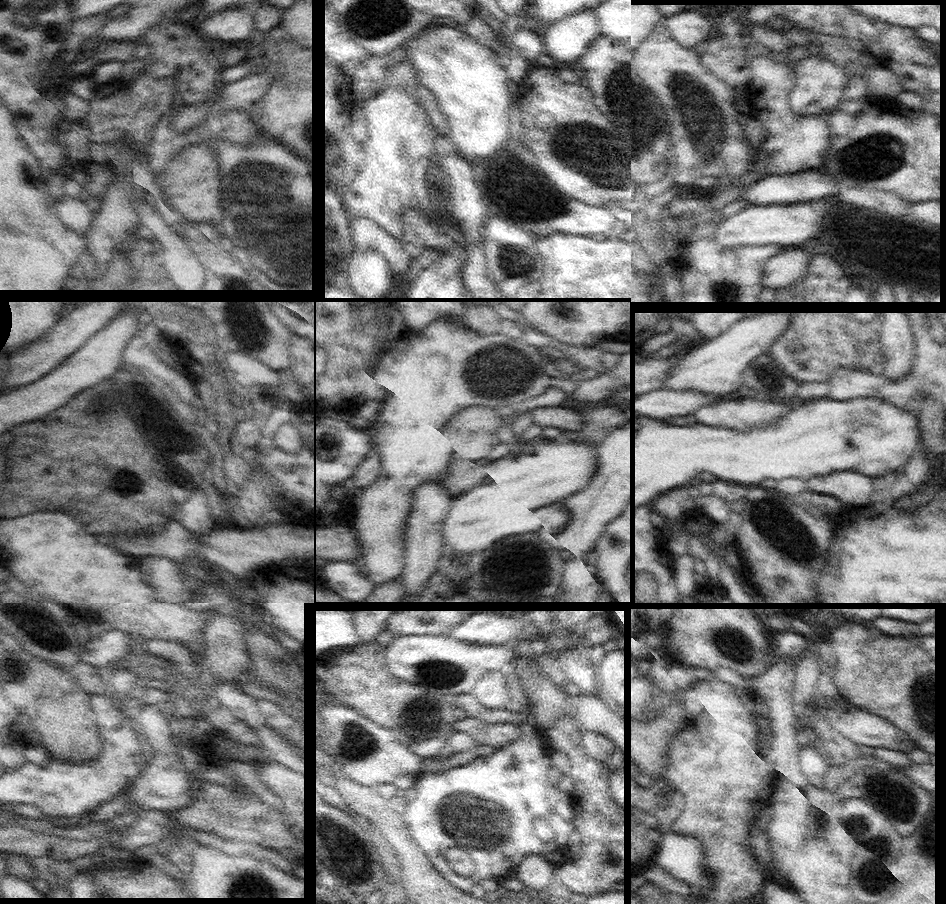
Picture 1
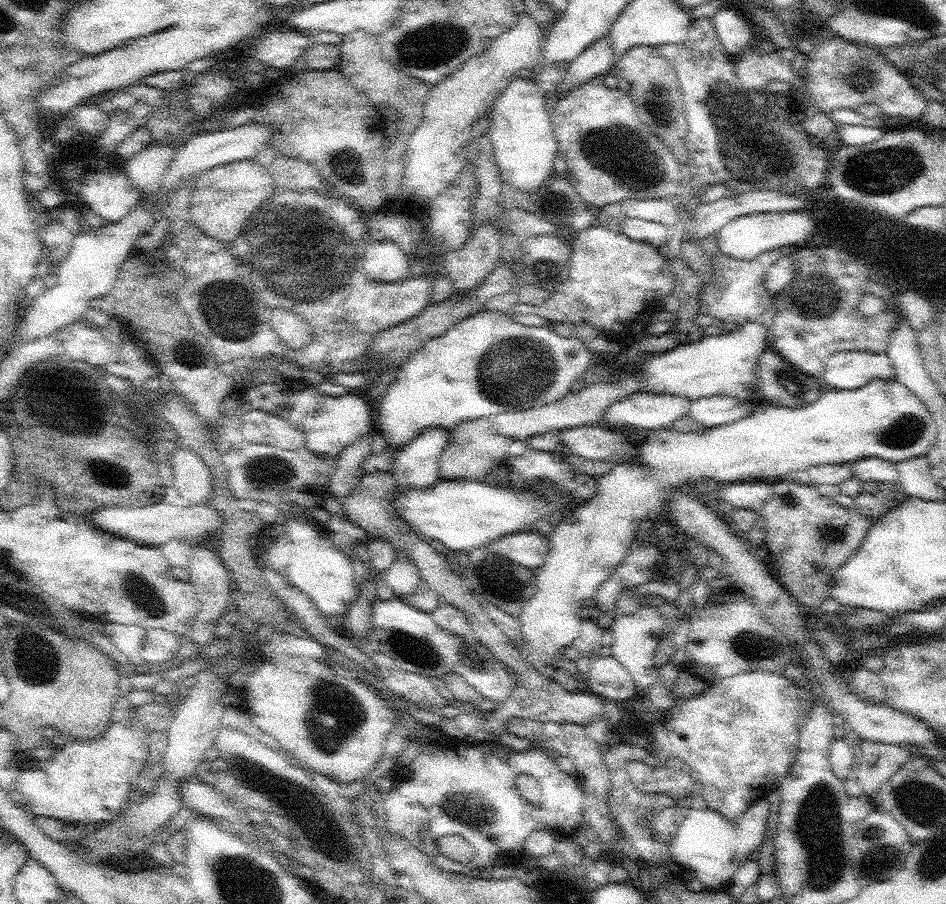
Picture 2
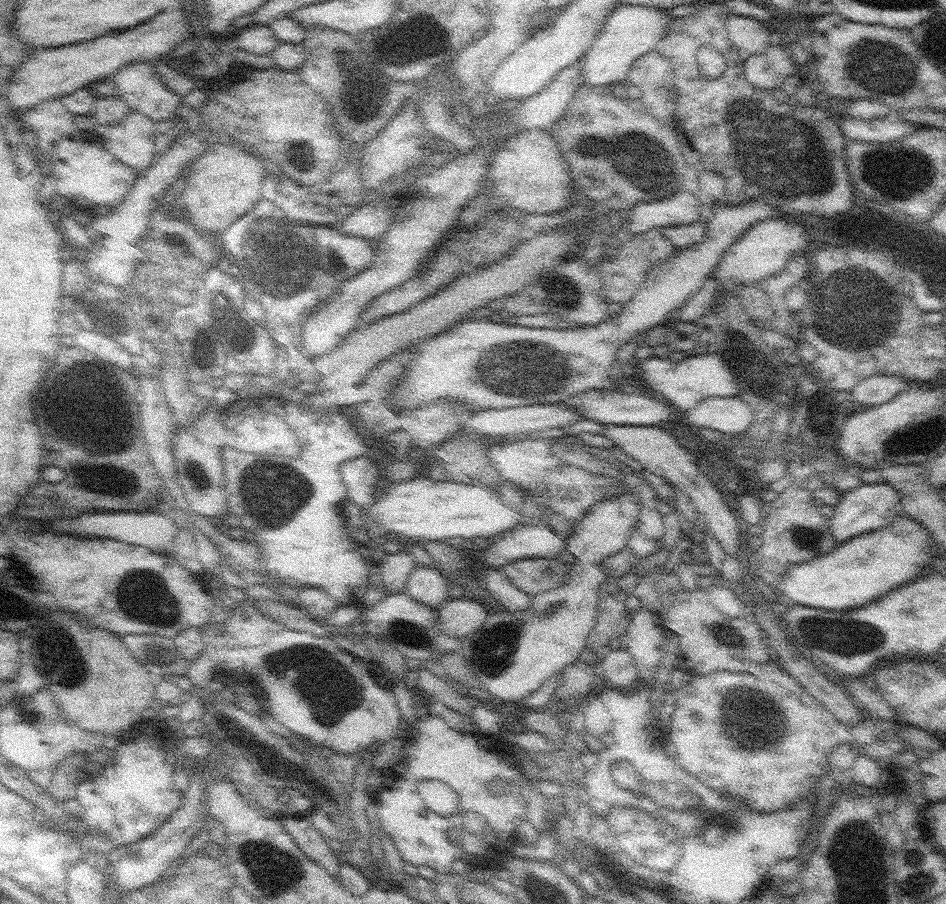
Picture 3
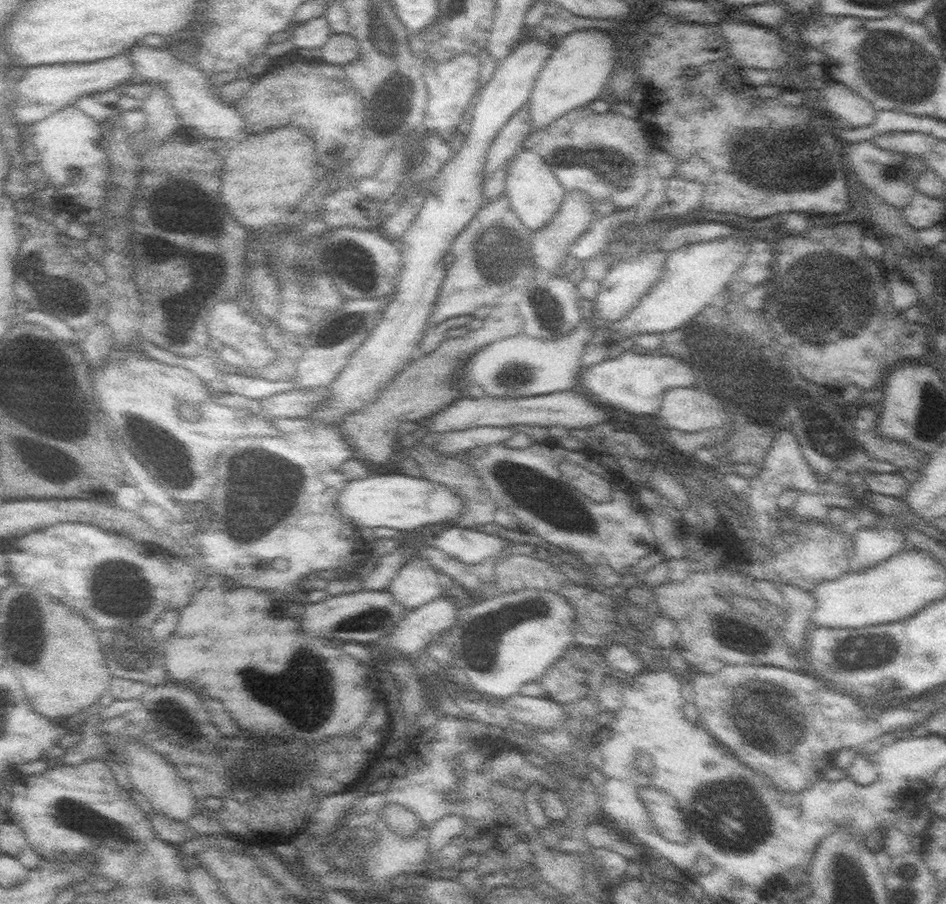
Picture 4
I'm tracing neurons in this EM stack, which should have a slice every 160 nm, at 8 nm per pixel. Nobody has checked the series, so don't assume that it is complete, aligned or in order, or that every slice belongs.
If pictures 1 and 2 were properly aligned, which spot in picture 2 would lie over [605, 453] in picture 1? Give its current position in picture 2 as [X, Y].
[604, 478]

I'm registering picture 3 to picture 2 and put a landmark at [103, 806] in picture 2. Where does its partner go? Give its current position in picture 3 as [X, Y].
[147, 812]

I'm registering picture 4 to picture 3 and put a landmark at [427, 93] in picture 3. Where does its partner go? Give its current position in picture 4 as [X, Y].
[443, 94]

